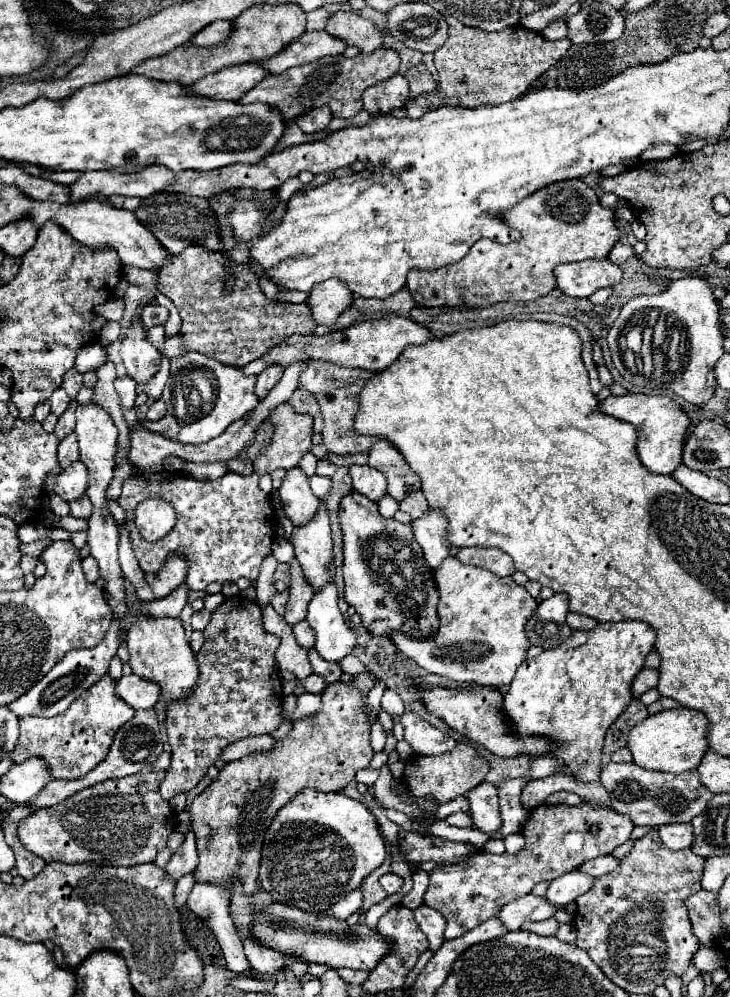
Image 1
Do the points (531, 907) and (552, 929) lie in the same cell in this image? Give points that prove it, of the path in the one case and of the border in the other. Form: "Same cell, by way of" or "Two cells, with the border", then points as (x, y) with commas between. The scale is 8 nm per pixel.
Two cells, with the border (521, 930), (522, 925), (524, 925), (524, 923), (542, 922), (546, 921), (546, 919), (554, 918)

